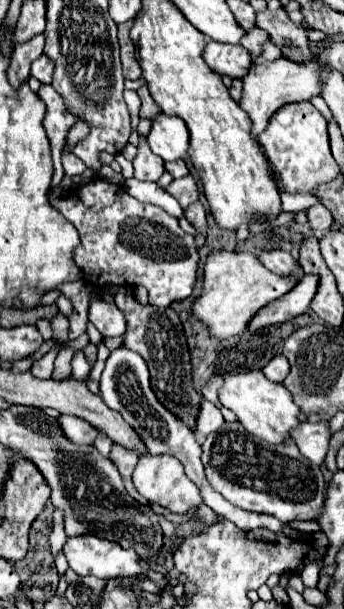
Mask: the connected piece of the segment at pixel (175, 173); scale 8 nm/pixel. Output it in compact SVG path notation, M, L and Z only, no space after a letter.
M178 159L178 161L174 161L174 163L166 163L164 167L166 167L166 171L168 171L172 177L176 177L176 179L188 175L188 167L186 167L186 163L184 163L182 159Z

